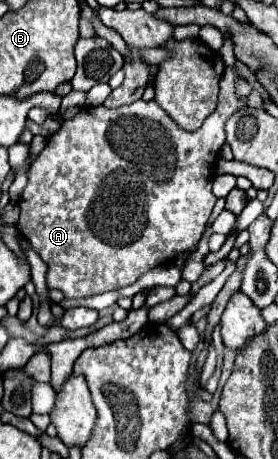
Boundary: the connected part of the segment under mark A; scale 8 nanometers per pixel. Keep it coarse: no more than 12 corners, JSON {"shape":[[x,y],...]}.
{"shape":[[224,70],[196,132],[88,106],[30,164],[18,232],[48,290],[134,284],[198,246]]}

